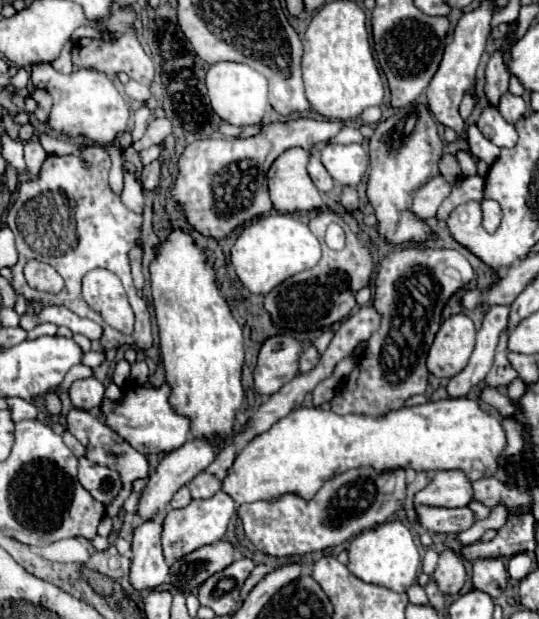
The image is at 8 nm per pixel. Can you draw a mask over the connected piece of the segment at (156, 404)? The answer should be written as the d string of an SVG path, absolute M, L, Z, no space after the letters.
M164 383L162 387L126 387L124 395L118 401L110 401L104 397L102 401L102 415L110 429L114 429L120 437L124 437L136 451L142 455L160 455L170 453L186 443L190 437L190 425L188 419L174 413L174 409L168 403L170 387Z

